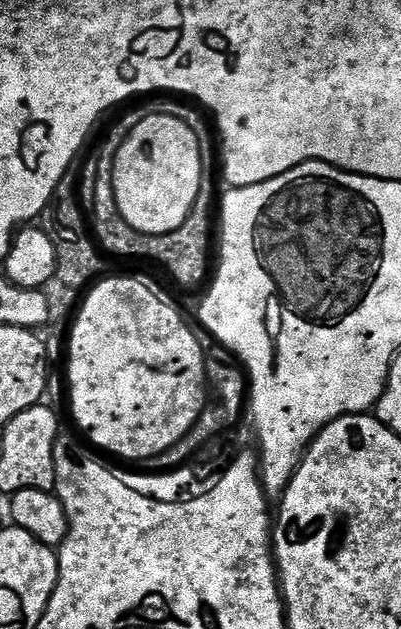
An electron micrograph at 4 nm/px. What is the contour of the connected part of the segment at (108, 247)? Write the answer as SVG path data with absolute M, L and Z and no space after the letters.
M115 124L110 129L109 136L106 137L105 144L101 147L101 152L97 155L97 172L93 175L93 215L91 211L91 223L93 219L91 235L96 246L106 256L122 255L125 259L150 259L151 262L158 263L181 287L197 287L201 282L204 284L211 271L211 263L209 267L209 210L212 207L214 210L215 207L212 177L209 176L209 173L202 174L199 197L195 201L187 221L183 221L183 225L179 225L179 229L162 235L139 233L134 227L127 225L127 221L119 213L113 188L113 162L126 134L126 124Z

